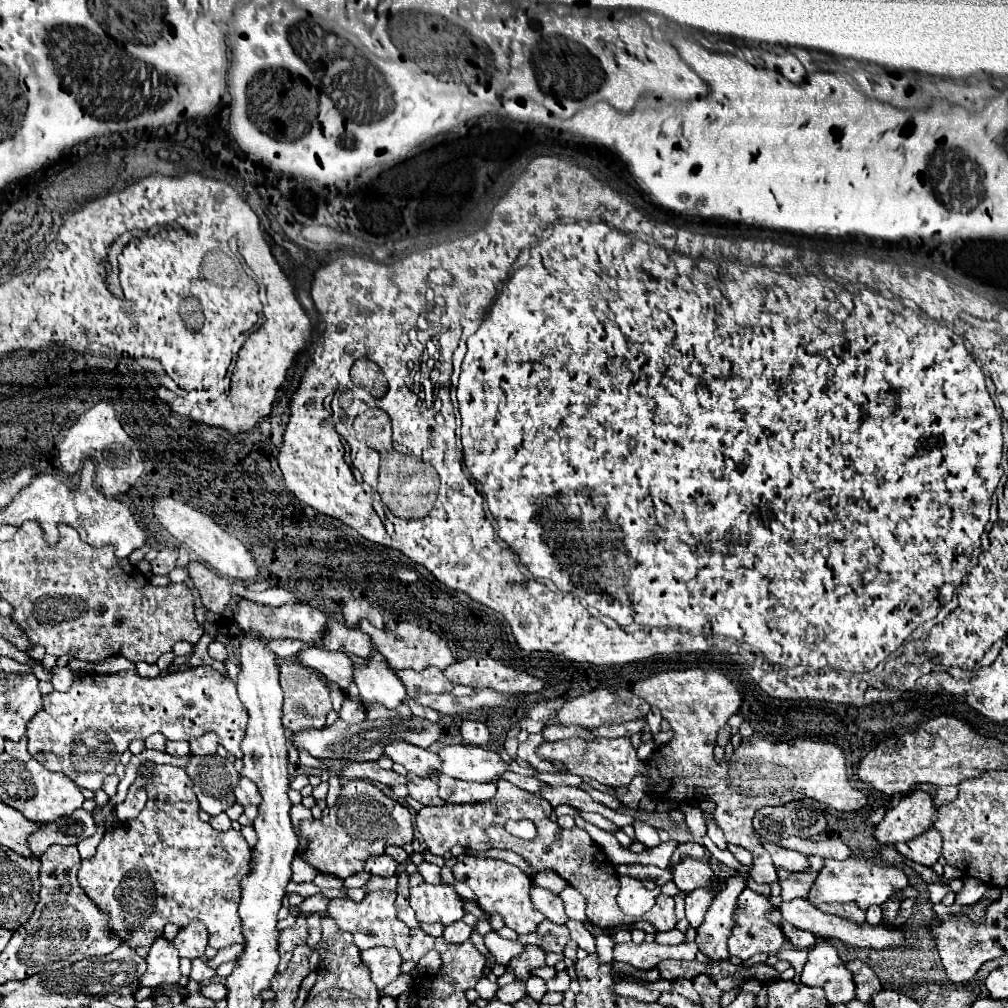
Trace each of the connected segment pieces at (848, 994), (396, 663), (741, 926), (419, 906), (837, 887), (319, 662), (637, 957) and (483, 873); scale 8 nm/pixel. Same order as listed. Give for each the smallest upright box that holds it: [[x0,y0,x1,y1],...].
[[801,936,855,1004],[359,620,455,670],[729,888,785,960],[411,884,465,926],[805,856,909,910],[297,648,353,692],[613,942,699,970],[453,856,545,934]]

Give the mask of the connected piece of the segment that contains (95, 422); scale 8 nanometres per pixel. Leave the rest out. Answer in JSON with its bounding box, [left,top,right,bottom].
[59,402,143,496]

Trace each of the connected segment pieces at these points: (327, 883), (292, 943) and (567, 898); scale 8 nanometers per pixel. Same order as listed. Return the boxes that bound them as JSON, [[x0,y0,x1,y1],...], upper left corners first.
[[313,874,343,890],[277,916,309,972],[561,886,587,922]]

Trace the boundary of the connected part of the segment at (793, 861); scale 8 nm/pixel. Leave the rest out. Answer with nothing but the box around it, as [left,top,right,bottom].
[765,842,807,872]

